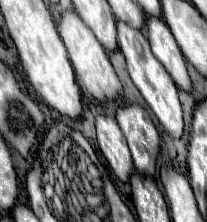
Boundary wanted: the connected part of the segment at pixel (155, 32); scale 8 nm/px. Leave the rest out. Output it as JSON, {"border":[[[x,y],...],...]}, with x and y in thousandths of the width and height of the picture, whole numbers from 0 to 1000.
{"border":[[[705,77],[705,122],[715,122],[715,176],[734,203],[744,257],[802,302],[802,320],[821,329],[821,347],[870,401],[918,410],[899,275],[821,122],[802,122],[802,104],[773,77]]]}

